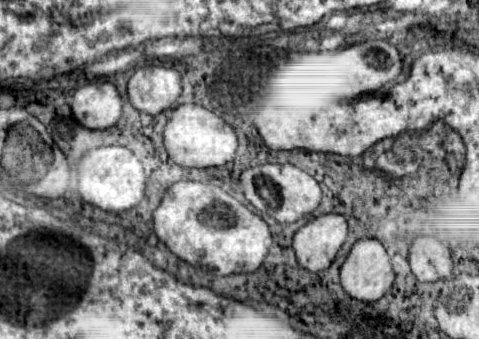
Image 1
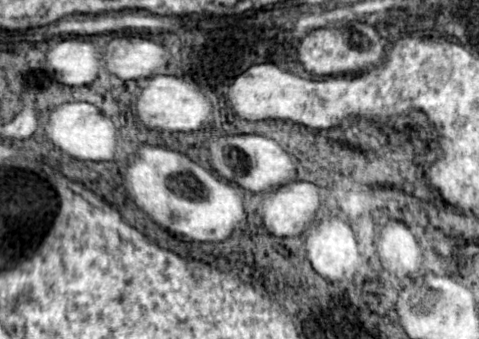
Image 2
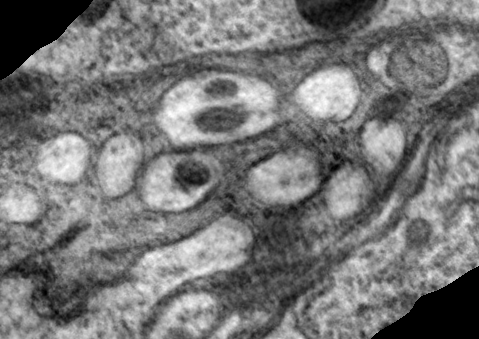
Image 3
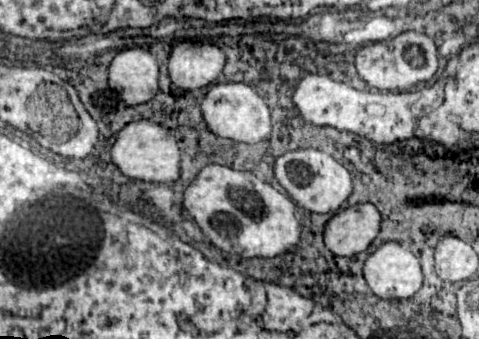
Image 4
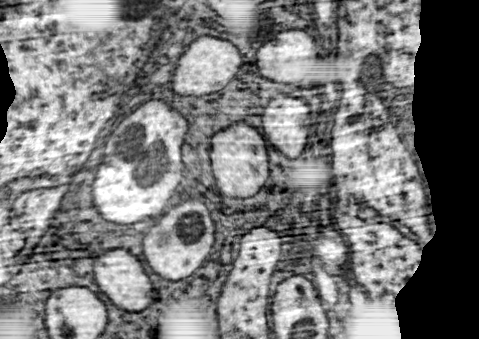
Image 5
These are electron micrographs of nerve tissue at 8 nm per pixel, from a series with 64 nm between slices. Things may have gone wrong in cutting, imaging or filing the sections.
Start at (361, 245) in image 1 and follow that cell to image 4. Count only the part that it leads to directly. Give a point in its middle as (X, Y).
(393, 272)

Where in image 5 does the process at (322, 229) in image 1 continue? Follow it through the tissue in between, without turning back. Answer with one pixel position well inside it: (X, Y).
(120, 276)

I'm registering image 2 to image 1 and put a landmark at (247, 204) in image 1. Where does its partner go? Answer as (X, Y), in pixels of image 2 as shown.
(212, 173)

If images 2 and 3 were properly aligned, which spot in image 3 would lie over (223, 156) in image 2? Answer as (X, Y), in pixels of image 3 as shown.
(211, 165)

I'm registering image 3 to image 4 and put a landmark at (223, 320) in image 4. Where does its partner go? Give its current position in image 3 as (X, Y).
(167, 15)

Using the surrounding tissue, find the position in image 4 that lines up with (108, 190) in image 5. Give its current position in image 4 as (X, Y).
(273, 245)

